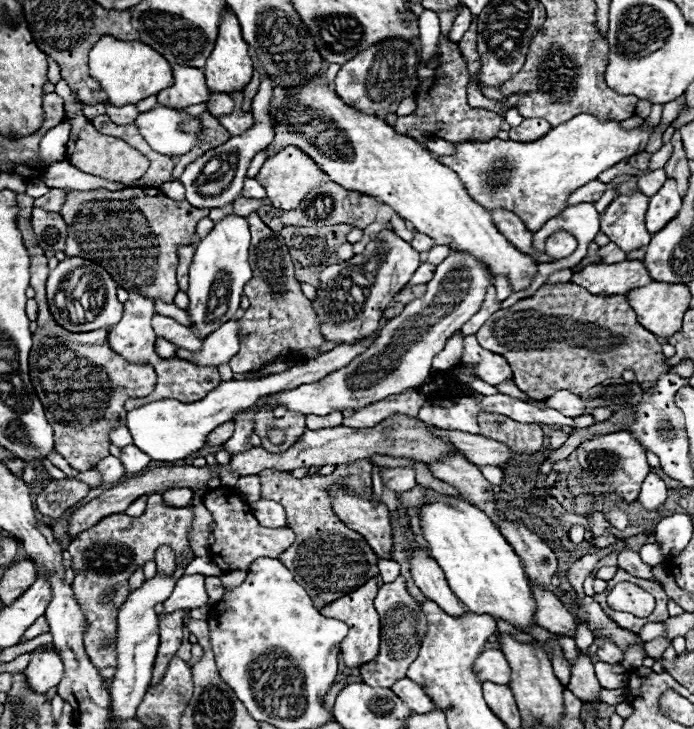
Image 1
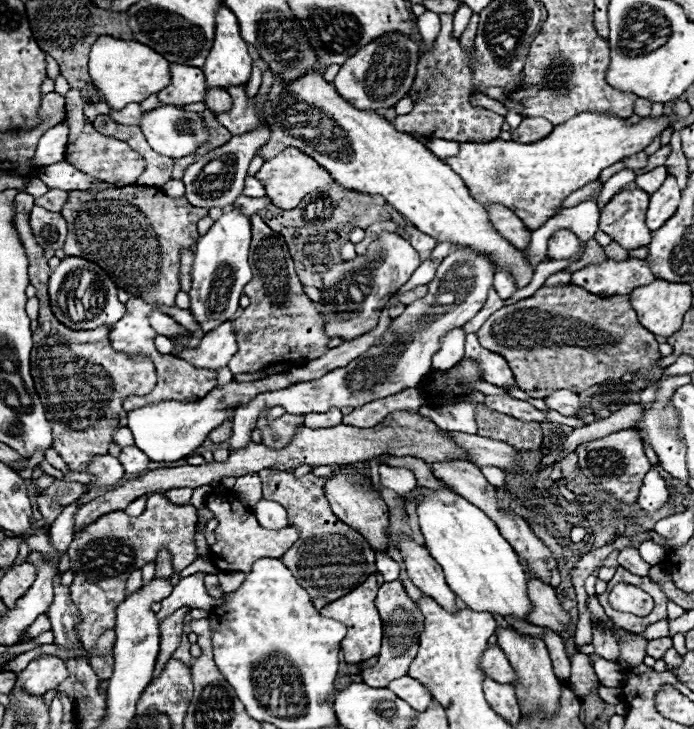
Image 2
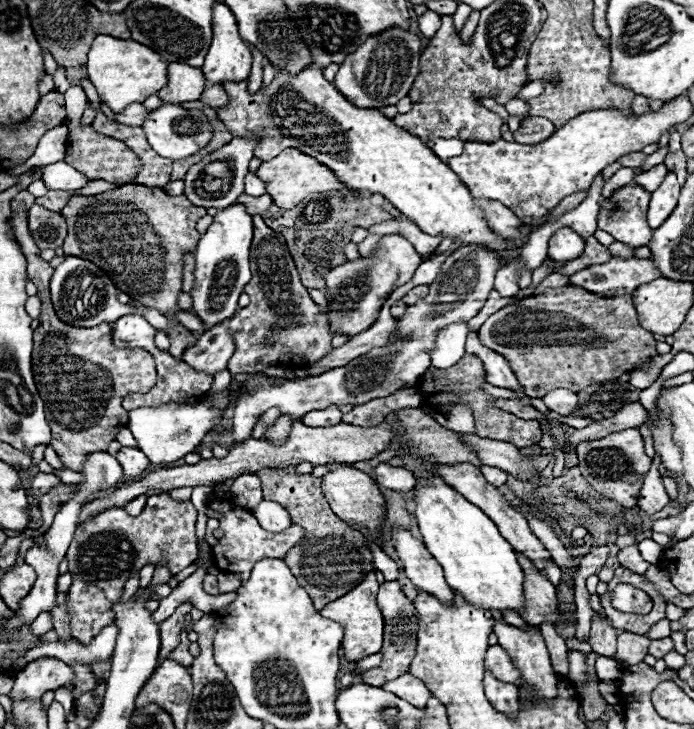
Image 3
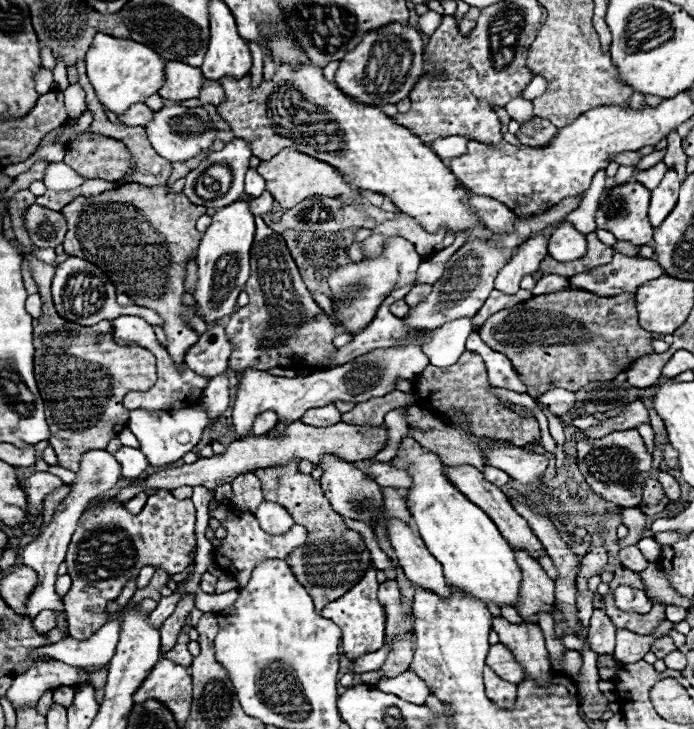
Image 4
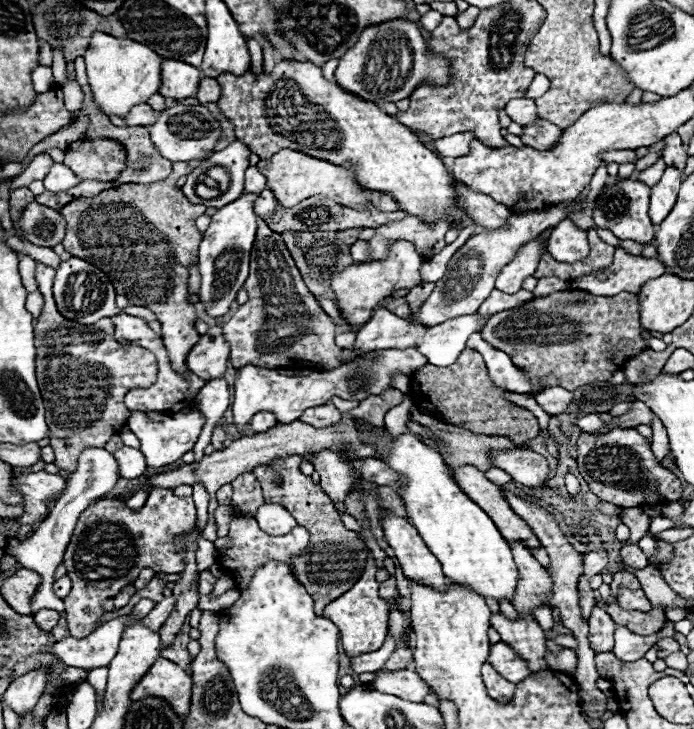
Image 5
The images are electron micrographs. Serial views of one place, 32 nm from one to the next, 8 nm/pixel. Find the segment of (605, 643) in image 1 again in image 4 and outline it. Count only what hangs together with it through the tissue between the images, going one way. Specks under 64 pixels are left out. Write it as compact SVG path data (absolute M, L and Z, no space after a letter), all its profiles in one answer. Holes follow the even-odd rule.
M594 608L590 618L590 630L588 630L588 644L596 654L614 654L614 640L616 626L612 620L604 614L604 610Z

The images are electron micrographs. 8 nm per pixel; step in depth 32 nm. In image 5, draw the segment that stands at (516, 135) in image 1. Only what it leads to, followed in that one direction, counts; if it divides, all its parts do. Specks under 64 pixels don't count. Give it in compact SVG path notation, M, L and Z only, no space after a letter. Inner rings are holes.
M536 118L532 124L524 126L524 132L520 138L526 146L532 146L536 150L550 150L560 140L560 134L562 130L556 124Z

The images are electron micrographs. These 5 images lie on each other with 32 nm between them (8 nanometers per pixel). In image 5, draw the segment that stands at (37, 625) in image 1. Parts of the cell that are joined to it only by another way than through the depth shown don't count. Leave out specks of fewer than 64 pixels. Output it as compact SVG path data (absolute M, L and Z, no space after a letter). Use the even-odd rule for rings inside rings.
M38 610L34 614L34 620L42 630L52 630L58 624L58 618L60 618L60 612L56 610Z

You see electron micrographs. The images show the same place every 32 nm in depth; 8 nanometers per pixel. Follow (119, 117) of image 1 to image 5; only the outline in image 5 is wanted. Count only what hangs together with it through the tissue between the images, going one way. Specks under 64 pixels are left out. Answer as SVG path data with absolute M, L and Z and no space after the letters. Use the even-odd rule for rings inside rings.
M140 104L134 106L128 114L128 118L124 118L128 122L128 126L150 126L152 122L156 122L156 110L152 110L148 104Z

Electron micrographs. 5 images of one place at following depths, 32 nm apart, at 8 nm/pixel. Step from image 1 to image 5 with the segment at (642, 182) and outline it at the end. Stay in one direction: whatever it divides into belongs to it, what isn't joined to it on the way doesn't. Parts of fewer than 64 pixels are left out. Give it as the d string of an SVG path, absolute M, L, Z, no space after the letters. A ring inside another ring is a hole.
M658 158L650 168L646 168L646 170L642 170L642 172L638 172L638 180L640 182L646 182L648 186L654 186L658 180L660 180L660 174L664 172L664 168L666 168L666 164L664 164L664 160L662 158Z

